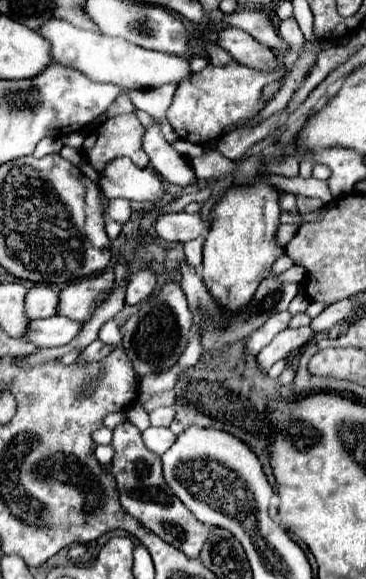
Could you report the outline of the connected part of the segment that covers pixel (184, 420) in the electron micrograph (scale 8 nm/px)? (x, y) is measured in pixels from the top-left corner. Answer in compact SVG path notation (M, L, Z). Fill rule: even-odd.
M177 406L177 414L175 420L171 422L171 430L175 434L181 434L189 424L197 424L197 426L213 426L213 420L209 416L205 416L203 412L199 412L195 406Z

